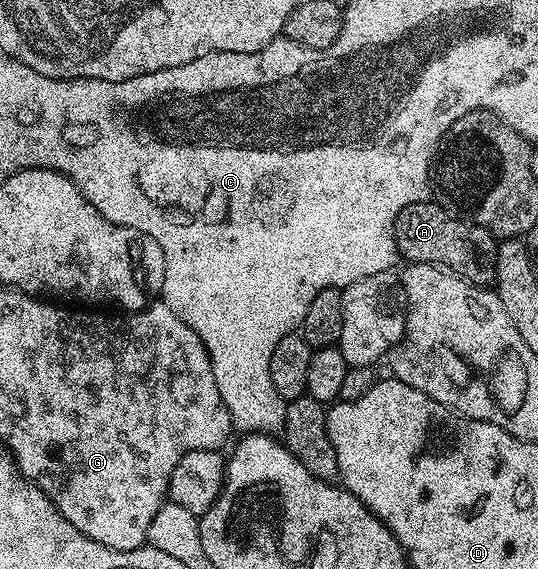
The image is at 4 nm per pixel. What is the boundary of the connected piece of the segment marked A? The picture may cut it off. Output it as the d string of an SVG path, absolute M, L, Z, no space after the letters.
M435 201L414 203L401 213L395 222L395 240L400 256L407 263L436 263L456 271L471 283L491 285L497 269L497 239L489 229L469 223L458 214Z

